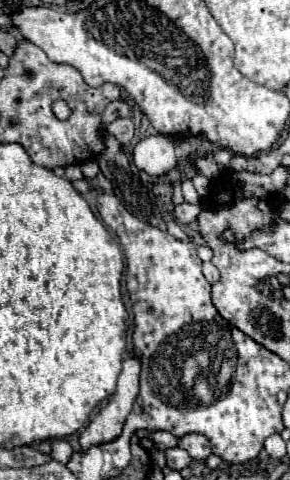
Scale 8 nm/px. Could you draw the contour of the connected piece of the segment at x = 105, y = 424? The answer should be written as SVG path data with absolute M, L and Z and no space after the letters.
M131 351L123 359L123 371L119 375L115 393L109 397L109 403L89 421L85 431L79 435L83 451L89 449L91 445L113 441L115 437L121 435L125 419L131 413L131 407L139 393L139 371L141 359L135 351Z

